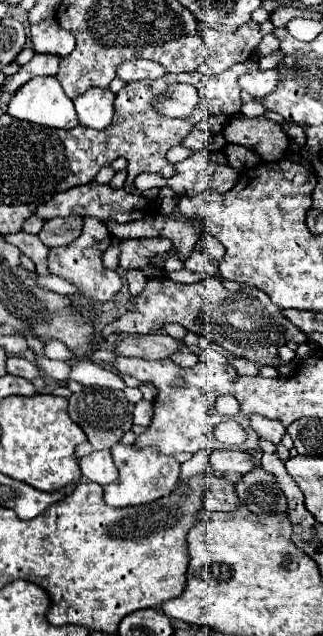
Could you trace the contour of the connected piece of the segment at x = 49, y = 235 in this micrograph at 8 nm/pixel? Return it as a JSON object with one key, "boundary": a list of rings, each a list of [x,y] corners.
{"boundary":[[[80,215],[54,217],[54,219],[48,219],[44,223],[38,237],[46,247],[68,245],[68,243],[74,243],[74,239],[80,235],[82,225],[84,225],[84,219]]]}

